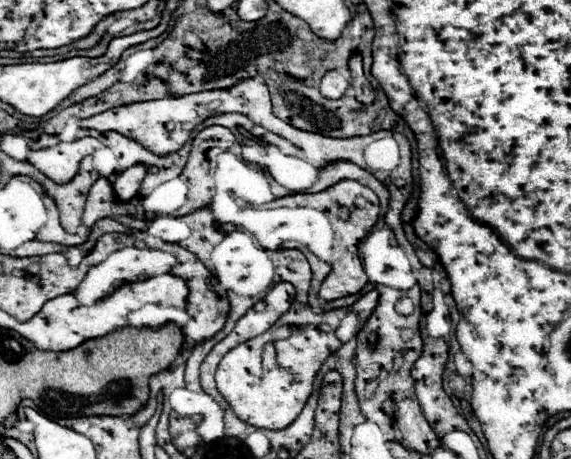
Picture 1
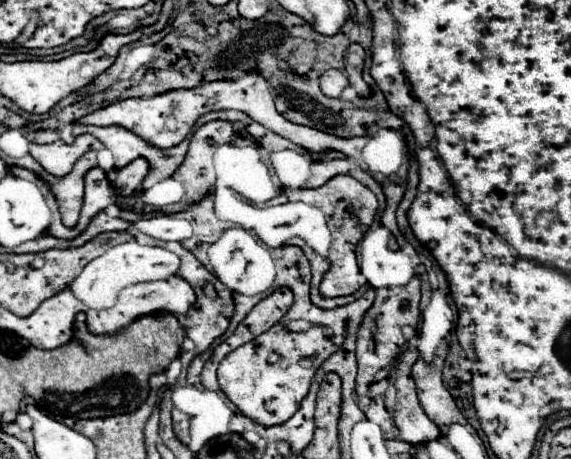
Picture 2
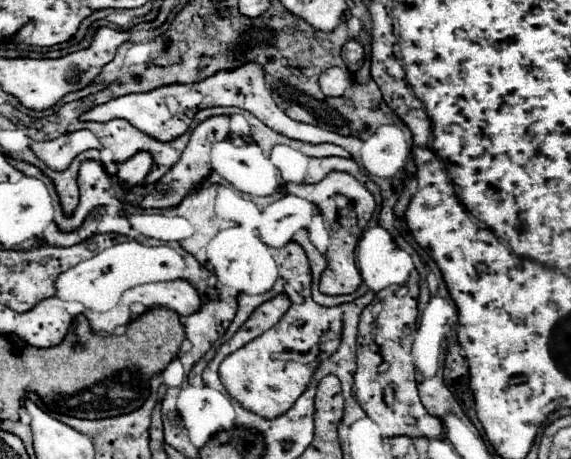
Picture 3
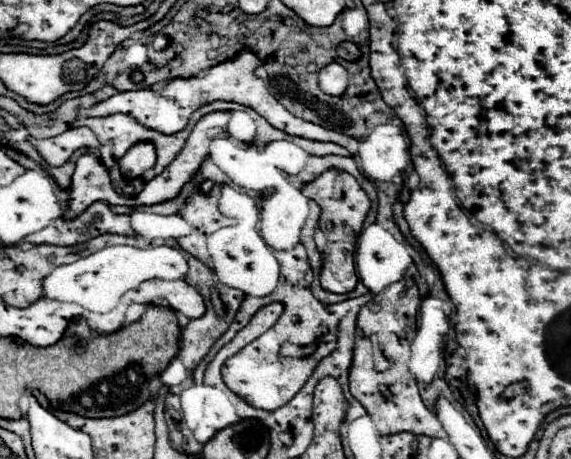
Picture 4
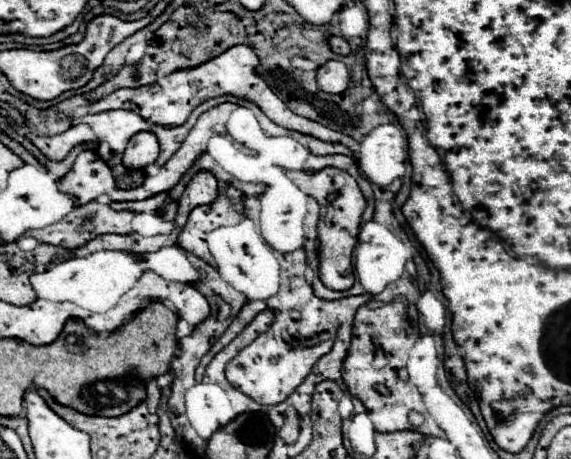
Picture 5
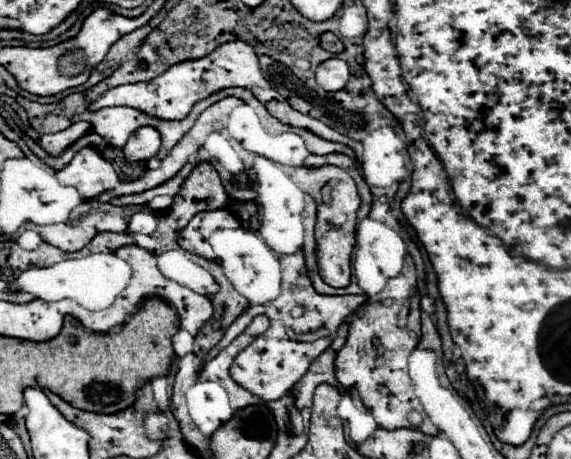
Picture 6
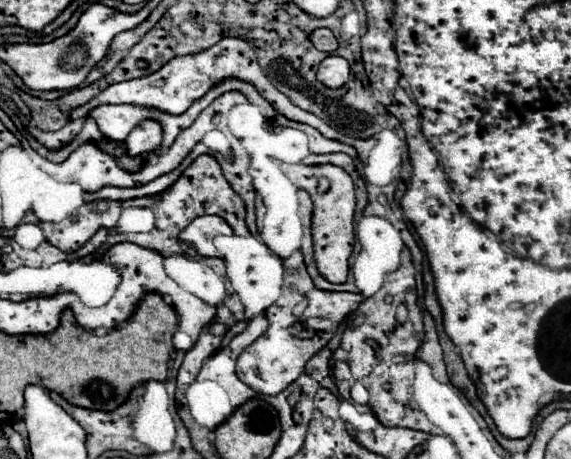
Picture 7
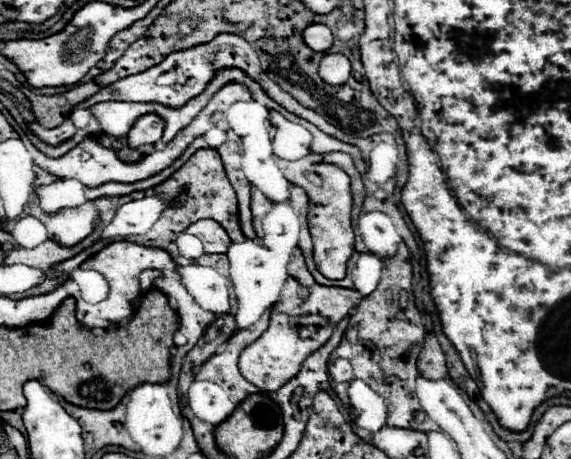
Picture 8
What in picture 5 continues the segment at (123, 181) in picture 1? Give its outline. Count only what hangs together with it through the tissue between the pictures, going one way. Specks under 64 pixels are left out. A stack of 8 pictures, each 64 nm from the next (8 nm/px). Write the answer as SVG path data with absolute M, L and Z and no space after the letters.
M138 132L138 136L132 136L124 154L122 162L128 170L138 170L146 168L148 164L156 162L158 158L158 138L152 132Z

